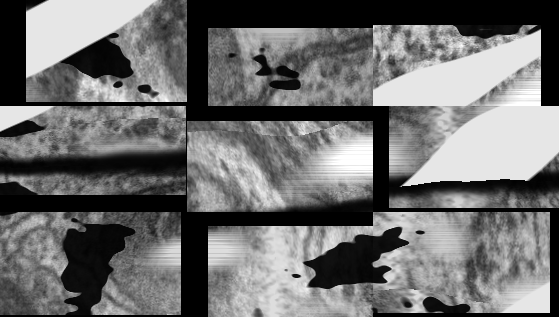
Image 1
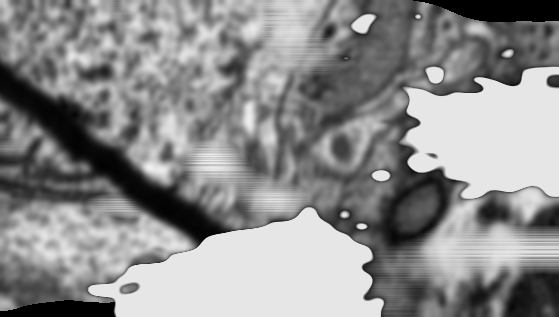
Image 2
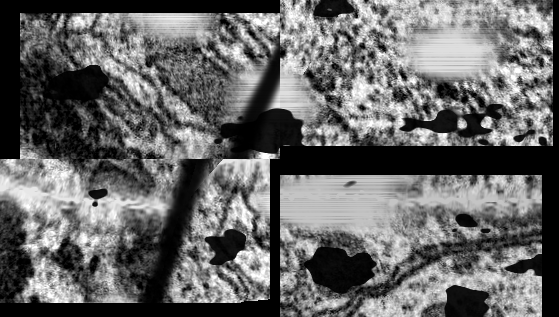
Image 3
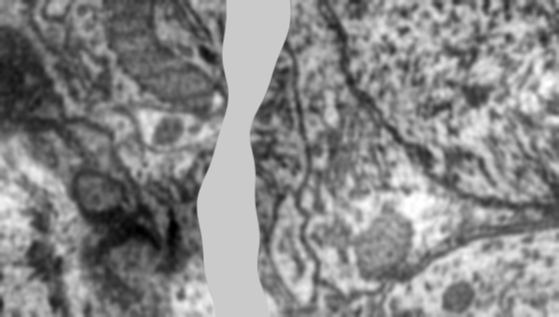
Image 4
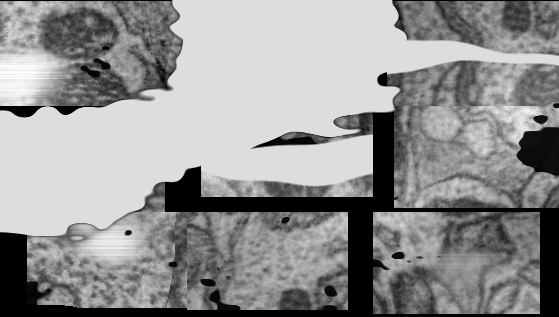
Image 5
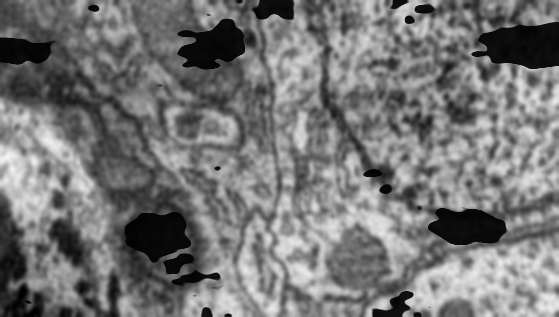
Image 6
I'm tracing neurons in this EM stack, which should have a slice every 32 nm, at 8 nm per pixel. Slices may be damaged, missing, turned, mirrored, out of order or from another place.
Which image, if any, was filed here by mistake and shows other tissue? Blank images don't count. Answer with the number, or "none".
5

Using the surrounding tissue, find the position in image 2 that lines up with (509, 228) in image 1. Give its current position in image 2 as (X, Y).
(206, 49)

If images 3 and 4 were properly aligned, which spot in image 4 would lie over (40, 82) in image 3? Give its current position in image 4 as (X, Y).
(0, 62)

